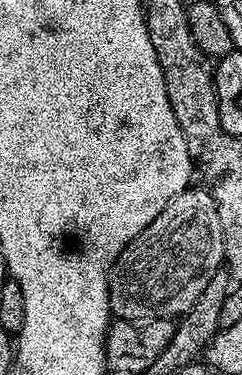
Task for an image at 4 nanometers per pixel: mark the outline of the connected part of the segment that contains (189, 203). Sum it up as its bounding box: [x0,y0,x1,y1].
[109,186,225,320]

